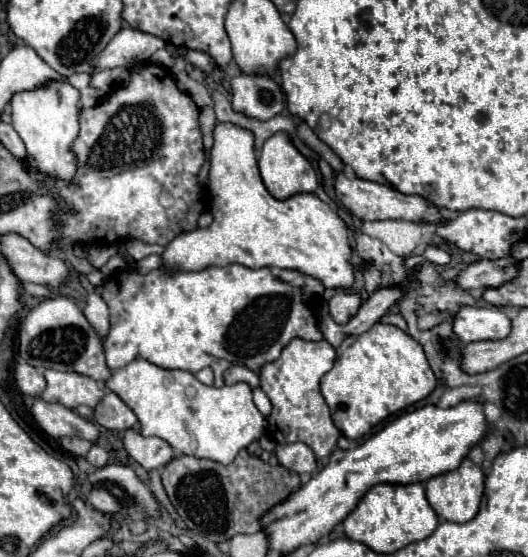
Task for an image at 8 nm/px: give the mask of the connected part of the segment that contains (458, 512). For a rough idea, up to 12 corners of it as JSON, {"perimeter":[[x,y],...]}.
{"perimeter":[[470,458],[426,482],[440,518],[478,514],[484,472]]}

